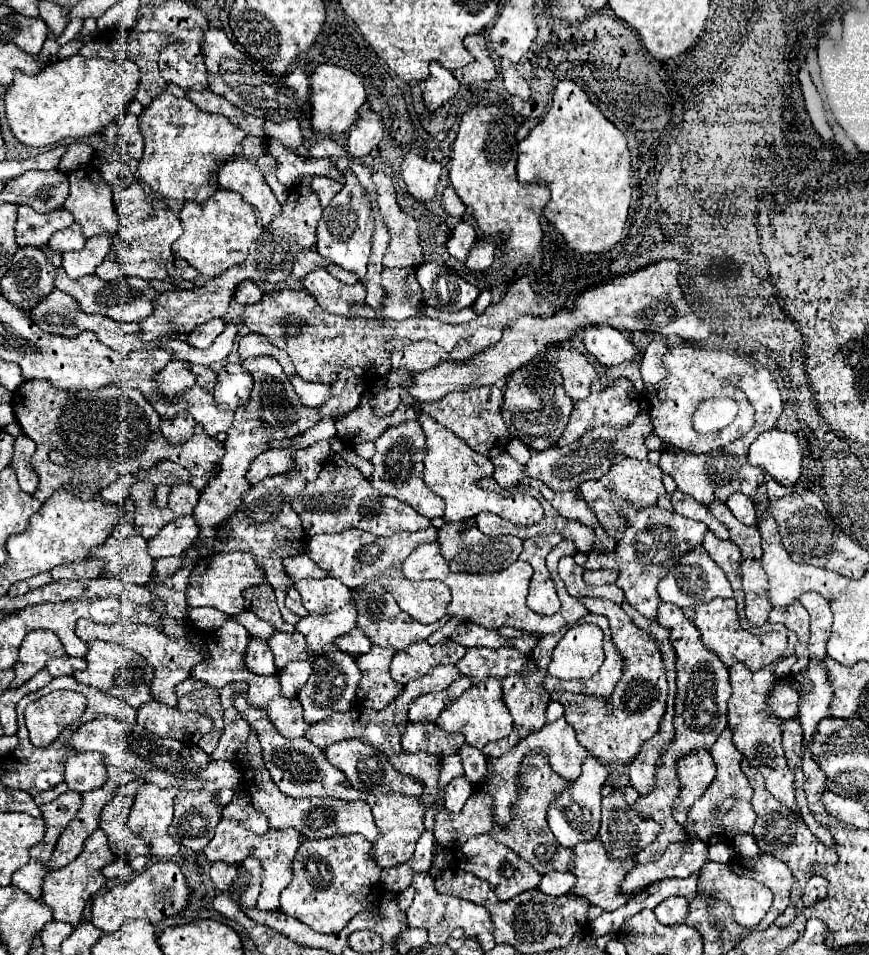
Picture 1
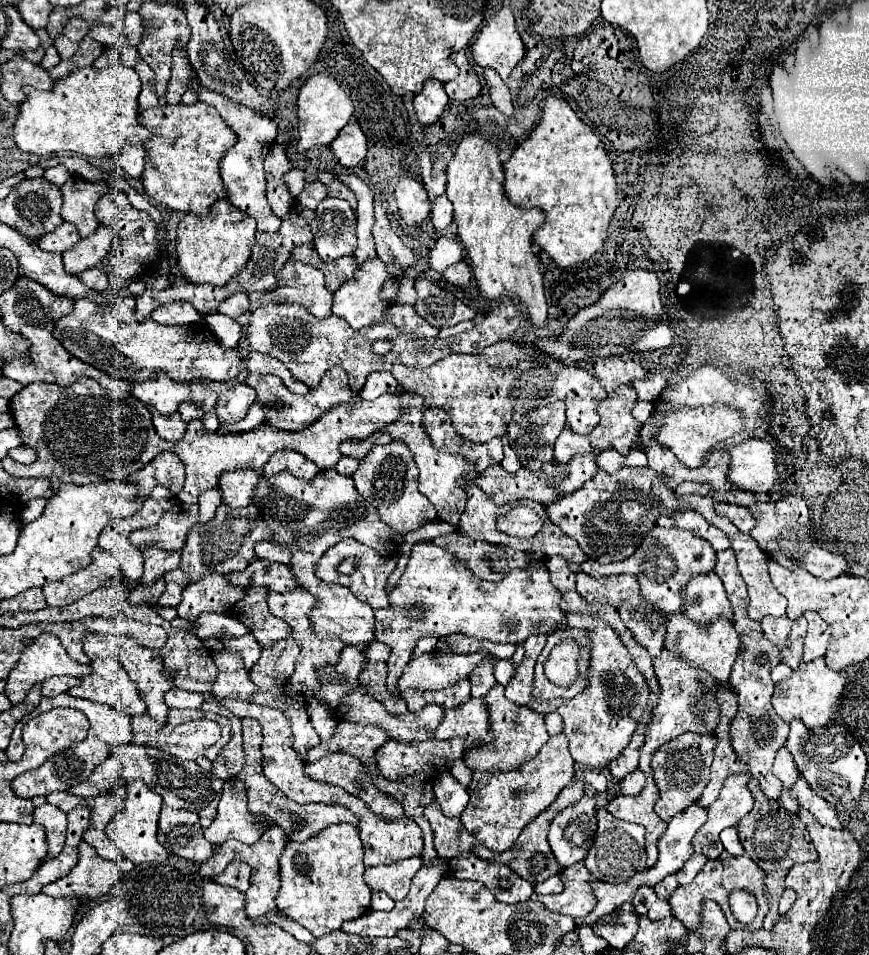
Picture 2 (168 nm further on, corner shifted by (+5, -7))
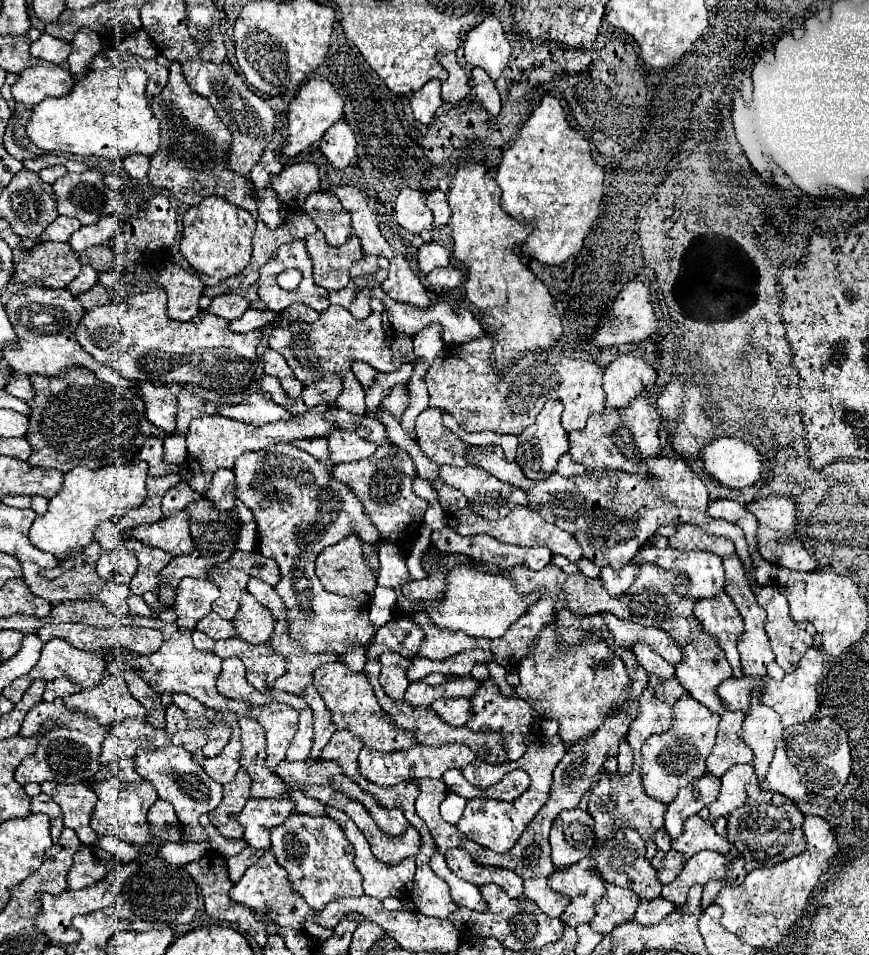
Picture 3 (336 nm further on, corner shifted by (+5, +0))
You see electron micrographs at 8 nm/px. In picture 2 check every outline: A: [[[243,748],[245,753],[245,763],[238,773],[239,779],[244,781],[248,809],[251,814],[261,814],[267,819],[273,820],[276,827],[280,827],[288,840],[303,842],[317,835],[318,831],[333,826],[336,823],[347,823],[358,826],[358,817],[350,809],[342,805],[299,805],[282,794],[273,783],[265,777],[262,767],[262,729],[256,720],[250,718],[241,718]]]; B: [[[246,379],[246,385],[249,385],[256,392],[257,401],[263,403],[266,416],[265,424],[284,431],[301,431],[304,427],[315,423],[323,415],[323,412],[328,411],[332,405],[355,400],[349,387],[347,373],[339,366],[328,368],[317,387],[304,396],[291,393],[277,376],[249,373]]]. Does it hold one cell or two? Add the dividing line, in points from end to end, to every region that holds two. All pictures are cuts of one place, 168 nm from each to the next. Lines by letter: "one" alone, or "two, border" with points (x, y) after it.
A: one
B: one

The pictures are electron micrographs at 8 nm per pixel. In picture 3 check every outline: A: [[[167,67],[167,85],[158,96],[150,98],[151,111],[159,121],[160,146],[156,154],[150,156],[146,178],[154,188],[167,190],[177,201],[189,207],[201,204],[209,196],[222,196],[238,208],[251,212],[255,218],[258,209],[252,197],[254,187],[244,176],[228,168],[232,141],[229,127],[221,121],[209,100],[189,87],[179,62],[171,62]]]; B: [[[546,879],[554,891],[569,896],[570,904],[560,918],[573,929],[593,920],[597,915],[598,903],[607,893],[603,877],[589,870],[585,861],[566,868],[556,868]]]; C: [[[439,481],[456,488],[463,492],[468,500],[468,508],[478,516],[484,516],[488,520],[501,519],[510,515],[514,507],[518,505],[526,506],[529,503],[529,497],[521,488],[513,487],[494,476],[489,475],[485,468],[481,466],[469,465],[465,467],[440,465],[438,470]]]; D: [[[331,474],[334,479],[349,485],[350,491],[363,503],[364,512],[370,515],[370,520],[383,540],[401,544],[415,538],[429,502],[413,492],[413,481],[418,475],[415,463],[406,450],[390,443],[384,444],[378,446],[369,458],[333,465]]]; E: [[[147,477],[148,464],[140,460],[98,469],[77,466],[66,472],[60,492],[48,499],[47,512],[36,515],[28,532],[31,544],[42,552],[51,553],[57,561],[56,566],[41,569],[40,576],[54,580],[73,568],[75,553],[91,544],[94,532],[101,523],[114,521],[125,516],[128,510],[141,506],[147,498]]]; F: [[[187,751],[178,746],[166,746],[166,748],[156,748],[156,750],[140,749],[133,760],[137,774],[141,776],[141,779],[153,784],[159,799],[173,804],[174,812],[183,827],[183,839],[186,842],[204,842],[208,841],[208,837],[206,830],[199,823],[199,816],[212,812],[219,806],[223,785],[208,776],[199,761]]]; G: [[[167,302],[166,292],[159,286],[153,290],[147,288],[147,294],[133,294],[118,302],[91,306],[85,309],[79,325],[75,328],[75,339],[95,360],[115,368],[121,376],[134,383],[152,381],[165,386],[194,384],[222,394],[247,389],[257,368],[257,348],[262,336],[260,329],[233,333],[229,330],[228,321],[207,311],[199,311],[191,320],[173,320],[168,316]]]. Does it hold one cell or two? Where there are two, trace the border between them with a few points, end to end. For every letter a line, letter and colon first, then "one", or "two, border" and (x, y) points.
A: one
B: one
C: one
D: one
E: one
F: one
G: one

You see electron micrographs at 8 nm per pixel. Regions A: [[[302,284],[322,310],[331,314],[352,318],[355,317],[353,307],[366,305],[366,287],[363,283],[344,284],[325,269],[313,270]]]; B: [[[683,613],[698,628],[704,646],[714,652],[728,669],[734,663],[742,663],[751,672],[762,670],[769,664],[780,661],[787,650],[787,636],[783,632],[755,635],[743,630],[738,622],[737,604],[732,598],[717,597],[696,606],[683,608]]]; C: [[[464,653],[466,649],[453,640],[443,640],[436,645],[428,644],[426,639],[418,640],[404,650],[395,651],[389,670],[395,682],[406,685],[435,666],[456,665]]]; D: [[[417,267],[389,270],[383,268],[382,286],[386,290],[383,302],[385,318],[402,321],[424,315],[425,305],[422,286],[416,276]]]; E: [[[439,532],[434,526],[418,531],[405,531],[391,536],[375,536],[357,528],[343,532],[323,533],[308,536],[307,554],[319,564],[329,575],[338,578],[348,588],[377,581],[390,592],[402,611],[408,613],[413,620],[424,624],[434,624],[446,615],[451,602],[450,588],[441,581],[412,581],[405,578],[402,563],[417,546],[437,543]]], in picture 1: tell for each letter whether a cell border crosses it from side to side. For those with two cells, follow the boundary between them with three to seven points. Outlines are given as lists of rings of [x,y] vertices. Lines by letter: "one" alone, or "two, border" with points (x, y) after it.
A: one
B: one
C: one
D: one
E: one

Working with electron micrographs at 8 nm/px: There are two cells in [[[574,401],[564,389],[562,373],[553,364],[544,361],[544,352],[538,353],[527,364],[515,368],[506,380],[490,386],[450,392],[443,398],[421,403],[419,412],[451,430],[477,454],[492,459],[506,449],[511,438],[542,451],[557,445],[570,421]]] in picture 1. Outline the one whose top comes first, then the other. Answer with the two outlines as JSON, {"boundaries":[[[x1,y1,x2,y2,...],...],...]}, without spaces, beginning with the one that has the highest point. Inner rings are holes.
{"boundaries":[[[541,352,533,360,529,360,527,364,511,371,507,379,504,380,501,414,511,438,520,440,535,451,542,451,557,445,558,439,565,432,570,421,574,401,564,389,562,373,550,362,545,362,544,352]],[[497,382,472,390,450,392,439,400,421,403,419,412,442,423,442,426,466,442,475,453,492,459,497,453,503,452,511,440,508,427,501,414,502,397,503,384]]]}

